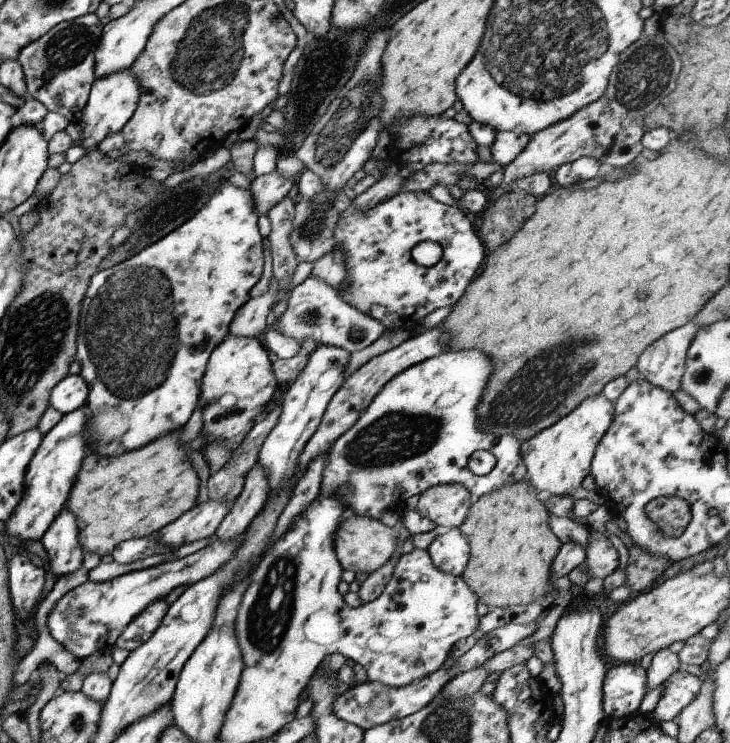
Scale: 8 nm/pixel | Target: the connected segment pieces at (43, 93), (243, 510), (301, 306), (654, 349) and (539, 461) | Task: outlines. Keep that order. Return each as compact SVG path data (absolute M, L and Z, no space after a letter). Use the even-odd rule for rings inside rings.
M94 14L56 24L42 38L20 51L17 61L24 73L27 95L40 100L49 112L62 114L70 123L80 123L94 74L95 52L103 31L100 18Z
M256 462L250 472L247 472L242 492L233 502L230 512L220 522L216 536L219 540L234 540L238 534L246 532L250 522L264 508L270 486L266 480L266 470L260 462Z
M312 275L290 291L286 311L278 318L276 324L271 321L269 328L300 343L312 338L317 344L328 343L350 353L370 346L387 331L379 320L346 304L326 280Z
M686 323L655 340L639 356L637 367L650 384L674 392L682 386L687 350L692 344L698 324Z
M602 393L588 396L570 414L521 443L520 454L526 465L526 478L533 488L543 496L570 496L574 501L592 497L591 492L582 488L582 482L591 474L591 462L596 447L610 428L612 420L612 401Z

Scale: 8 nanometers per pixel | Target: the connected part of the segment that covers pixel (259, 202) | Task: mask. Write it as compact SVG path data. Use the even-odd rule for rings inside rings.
M277 171L264 176L257 176L250 184L256 214L267 216L270 208L274 208L286 195L294 194L294 187L295 180L280 176Z

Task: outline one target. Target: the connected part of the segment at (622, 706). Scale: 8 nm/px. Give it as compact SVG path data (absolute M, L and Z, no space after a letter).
M618 663L608 670L602 698L605 718L622 718L638 711L648 686L646 674L639 663Z

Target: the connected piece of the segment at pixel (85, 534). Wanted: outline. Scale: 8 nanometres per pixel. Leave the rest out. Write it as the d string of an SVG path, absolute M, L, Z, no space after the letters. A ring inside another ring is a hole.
M166 434L122 456L108 458L88 452L76 474L65 509L76 516L78 542L82 546L82 552L95 553L103 557L112 554L121 542L157 534L160 529L197 505L198 492L200 492L200 477L186 456L186 448L176 440L174 434Z

